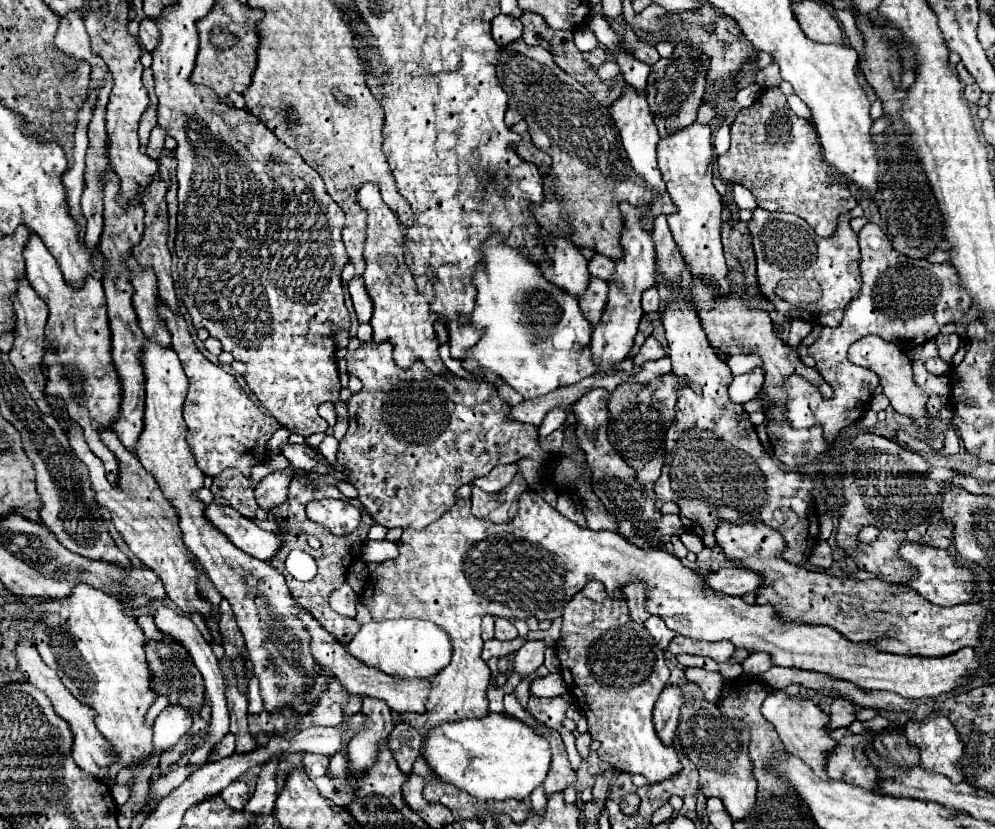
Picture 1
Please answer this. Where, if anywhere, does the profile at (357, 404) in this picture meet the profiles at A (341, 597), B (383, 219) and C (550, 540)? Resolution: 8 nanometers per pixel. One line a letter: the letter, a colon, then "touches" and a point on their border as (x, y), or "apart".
A: apart
B: touches (412, 364)
C: touches (433, 521)

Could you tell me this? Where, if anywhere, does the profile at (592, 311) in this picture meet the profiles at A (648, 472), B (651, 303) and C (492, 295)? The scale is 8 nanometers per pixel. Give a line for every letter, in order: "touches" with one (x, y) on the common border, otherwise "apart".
A: apart
B: apart
C: touches (584, 314)

